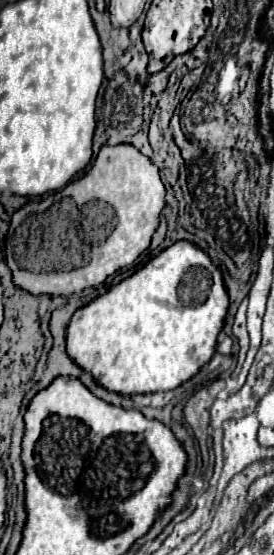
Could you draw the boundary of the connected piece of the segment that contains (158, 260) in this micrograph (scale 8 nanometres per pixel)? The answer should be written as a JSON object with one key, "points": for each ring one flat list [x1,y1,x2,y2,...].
{"points":[[175,242,149,260,107,294,79,308,67,326,67,354,103,388,119,394,147,394,175,390,193,378,215,354,215,342,229,310,223,274,211,258,191,242]]}

